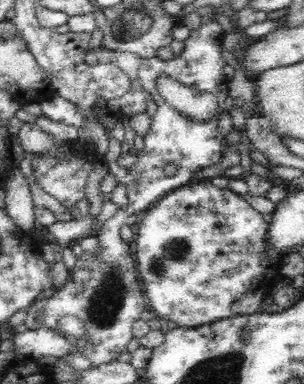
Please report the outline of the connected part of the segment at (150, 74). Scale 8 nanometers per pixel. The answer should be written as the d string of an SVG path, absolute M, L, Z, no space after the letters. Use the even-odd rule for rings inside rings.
M213 19L211 23L201 25L199 29L191 31L191 35L183 41L183 53L177 55L175 59L171 59L171 61L161 61L157 57L143 59L141 69L139 69L139 81L141 81L145 93L153 95L153 101L157 103L159 109L151 117L149 131L145 133L145 147L139 153L135 153L137 163L133 163L129 169L129 173L131 171L141 173L141 179L137 181L137 185L127 189L129 207L125 211L115 213L109 221L105 221L101 231L95 235L101 241L101 253L99 255L85 253L77 261L77 267L71 271L71 281L67 279L67 283L61 289L55 289L53 297L39 299L37 303L33 303L27 309L25 325L31 331L37 331L41 327L35 321L37 313L45 315L43 327L51 329L51 331L57 331L57 323L65 315L73 315L73 317L81 319L87 329L87 335L83 337L83 341L85 341L83 355L91 361L93 367L113 363L115 357L121 351L125 351L127 343L133 339L135 321L143 319L143 311L151 311L151 307L147 305L147 295L143 295L143 291L139 289L139 279L137 279L139 269L137 269L137 265L133 265L129 245L123 243L123 239L119 237L119 229L127 225L127 223L123 223L125 217L133 215L133 213L139 215L141 211L147 211L151 203L157 203L161 197L165 197L169 191L185 187L187 181L193 179L195 171L221 161L223 151L227 147L223 137L217 133L219 115L223 111L225 99L229 97L229 81L231 81L229 77L223 75L223 67L227 65L221 55L225 35L227 33L223 33L223 27ZM161 75L167 75L173 81L183 83L191 89L209 91L209 93L217 95L219 97L219 113L211 121L201 121L201 123L185 117L183 113L173 109L169 103L165 103L165 99L159 95L157 79ZM167 163L177 163L177 173L173 177L167 177L163 173L163 167Z

